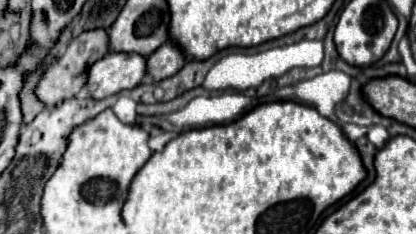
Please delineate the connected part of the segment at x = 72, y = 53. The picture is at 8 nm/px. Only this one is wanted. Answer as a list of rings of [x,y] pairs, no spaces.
[[[88,30],[88,32],[80,34],[78,38],[74,38],[68,44],[68,50],[64,52],[64,56],[56,56],[54,62],[40,76],[40,82],[36,86],[38,100],[46,106],[54,106],[60,100],[74,98],[84,88],[84,82],[86,82],[86,76],[88,76],[88,66],[92,66],[92,62],[100,60],[106,54],[108,54],[108,34],[106,34],[106,30]]]

